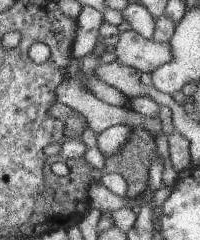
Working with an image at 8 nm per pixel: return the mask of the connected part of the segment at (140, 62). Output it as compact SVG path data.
M132 29L119 33L118 43L113 46L113 49L114 52L110 53L108 59L112 58L112 61L127 64L140 72L150 73L173 59L170 43L155 43L146 40Z

